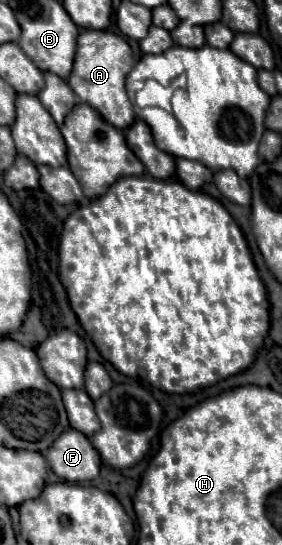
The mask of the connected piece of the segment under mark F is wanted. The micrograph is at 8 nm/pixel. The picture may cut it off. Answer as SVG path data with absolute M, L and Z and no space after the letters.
M76 429L64 431L44 457L52 471L72 483L92 481L100 473L100 455L88 441L88 437Z

